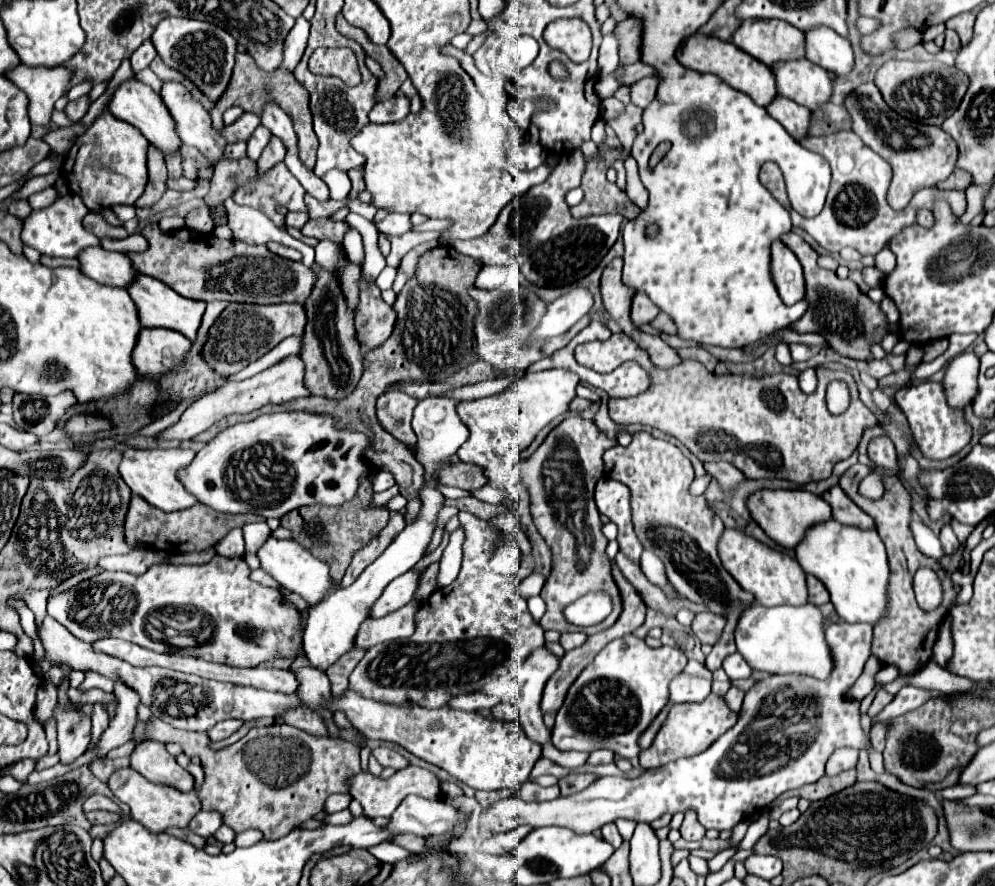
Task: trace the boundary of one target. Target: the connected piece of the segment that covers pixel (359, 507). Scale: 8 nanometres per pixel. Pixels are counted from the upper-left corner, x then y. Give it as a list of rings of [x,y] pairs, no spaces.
[[[365,476],[353,502],[341,508],[327,508],[319,504],[297,508],[281,518],[281,526],[293,532],[295,542],[307,548],[321,562],[329,564],[333,578],[339,582],[349,566],[349,560],[353,560],[353,552],[357,552],[357,548],[363,548],[367,540],[373,540],[373,536],[377,536],[381,528],[387,526],[387,510],[383,506],[379,508],[371,506],[371,500],[373,500],[371,476]]]

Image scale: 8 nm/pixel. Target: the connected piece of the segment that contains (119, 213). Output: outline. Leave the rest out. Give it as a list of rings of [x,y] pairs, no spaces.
[[[117,204],[111,208],[115,212],[115,216],[121,220],[121,222],[127,222],[131,218],[135,218],[135,206],[131,204]]]

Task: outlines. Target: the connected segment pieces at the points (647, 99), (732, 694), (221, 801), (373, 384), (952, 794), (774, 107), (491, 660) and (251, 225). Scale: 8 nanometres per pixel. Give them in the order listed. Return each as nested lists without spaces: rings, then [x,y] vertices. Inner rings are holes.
[[[643,78],[635,84],[631,84],[631,100],[635,106],[639,108],[647,108],[651,102],[653,102],[653,96],[657,92],[657,84],[659,84],[659,78]]]
[[[729,688],[729,692],[723,696],[727,706],[733,710],[733,712],[739,712],[741,710],[741,704],[743,704],[743,696],[745,692],[743,690],[737,690],[737,688]]]
[[[155,716],[151,720],[149,728],[145,728],[145,724],[141,724],[141,722],[137,722],[133,740],[139,742],[141,736],[149,736],[159,742],[171,740],[171,742],[187,744],[187,748],[185,748],[187,754],[199,756],[203,772],[205,772],[205,780],[199,788],[199,798],[203,802],[203,810],[223,812],[225,824],[231,826],[235,832],[245,832],[249,828],[255,828],[255,830],[261,830],[267,840],[277,840],[277,838],[285,836],[289,830],[293,830],[295,826],[299,826],[299,824],[307,822],[309,818],[313,818],[315,814],[323,812],[325,800],[335,792],[347,792],[345,780],[351,774],[361,772],[357,746],[353,746],[345,740],[329,738],[329,736],[313,736],[313,734],[301,732],[301,730],[287,726],[287,724],[271,724],[265,728],[251,728],[241,740],[237,740],[235,744],[231,744],[227,748],[219,748],[219,750],[209,748],[211,740],[207,734],[183,732],[183,730],[171,728],[169,724],[157,720]]]
[[[433,248],[431,252],[423,254],[419,260],[417,276],[411,278],[403,290],[397,294],[397,300],[393,304],[397,312],[395,330],[389,336],[385,344],[365,354],[367,366],[363,372],[363,378],[359,380],[359,386],[341,400],[329,400],[319,396],[307,396],[289,400],[285,404],[269,404],[265,408],[259,408],[251,414],[235,414],[229,416],[215,426],[211,426],[207,432],[197,436],[195,440],[209,442],[217,432],[223,428],[253,420],[259,414],[267,412],[285,412],[285,410],[309,410],[309,412],[329,412],[339,416],[341,420],[349,422],[351,428],[357,428],[359,432],[365,432],[371,438],[371,446],[365,450],[365,456],[379,466],[381,470],[387,470],[395,476],[399,484],[401,496],[407,498],[407,522],[411,522],[419,512],[419,488],[423,486],[423,466],[417,462],[413,452],[401,444],[395,436],[389,436],[385,428],[381,428],[377,416],[375,416],[375,402],[383,394],[387,384],[393,384],[397,380],[441,380],[449,378],[461,368],[467,368],[469,364],[477,362],[475,354],[475,336],[473,326],[477,318],[477,302],[469,296],[469,288],[473,288],[473,282],[477,278],[481,264],[473,260],[471,256],[463,256],[455,252],[453,248]]]
[[[951,786],[951,788],[935,792],[935,796],[941,800],[959,800],[959,798],[967,798],[971,794],[975,794],[975,788],[971,788],[971,786]]]
[[[777,96],[777,100],[767,106],[767,112],[775,120],[779,120],[781,126],[797,142],[801,142],[803,138],[807,138],[807,132],[809,132],[809,126],[811,126],[811,110],[809,108],[795,104],[793,100],[789,100],[785,96]]]
[[[459,512],[457,516],[467,536],[459,576],[449,586],[435,590],[421,604],[413,636],[381,642],[365,652],[349,676],[349,688],[361,692],[361,696],[381,700],[383,704],[411,702],[423,708],[441,708],[457,694],[479,690],[489,680],[507,672],[513,662],[525,660],[533,648],[545,644],[545,630],[529,614],[523,596],[517,594],[519,584],[535,570],[527,536],[523,532],[517,534],[523,554],[519,572],[515,576],[499,576],[489,570],[497,530],[469,512]]]
[[[232,196],[225,200],[225,208],[229,212],[229,228],[233,230],[233,236],[237,240],[247,242],[247,244],[267,244],[269,240],[285,244],[289,248],[299,250],[303,254],[303,264],[311,268],[315,260],[315,250],[303,244],[301,240],[295,240],[293,236],[289,236],[285,230],[277,228],[263,212],[245,208],[245,206],[237,206]]]

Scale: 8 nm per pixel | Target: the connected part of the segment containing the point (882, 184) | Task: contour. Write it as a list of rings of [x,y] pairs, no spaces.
[[[837,132],[831,136],[819,136],[819,138],[809,136],[807,148],[811,148],[813,152],[819,152],[831,164],[831,172],[833,172],[831,190],[829,190],[825,208],[819,216],[805,218],[793,210],[791,202],[787,200],[787,190],[785,190],[783,180],[775,180],[775,164],[773,162],[765,162],[761,166],[759,180],[789,210],[793,226],[803,228],[827,252],[839,252],[841,248],[849,246],[849,248],[859,250],[861,254],[877,254],[879,250],[883,250],[887,240],[891,240],[891,236],[897,236],[897,232],[901,232],[903,228],[913,226],[917,222],[917,212],[921,208],[933,212],[933,208],[939,200],[945,200],[949,204],[953,216],[961,216],[965,212],[967,202],[965,202],[963,192],[939,190],[939,188],[921,190],[919,194],[915,194],[915,198],[911,200],[911,204],[905,210],[895,212],[887,204],[887,188],[889,188],[889,182],[893,176],[891,166],[887,160],[883,160],[879,154],[875,154],[871,148],[867,148],[863,144],[863,140],[859,136],[855,136],[855,132]]]

